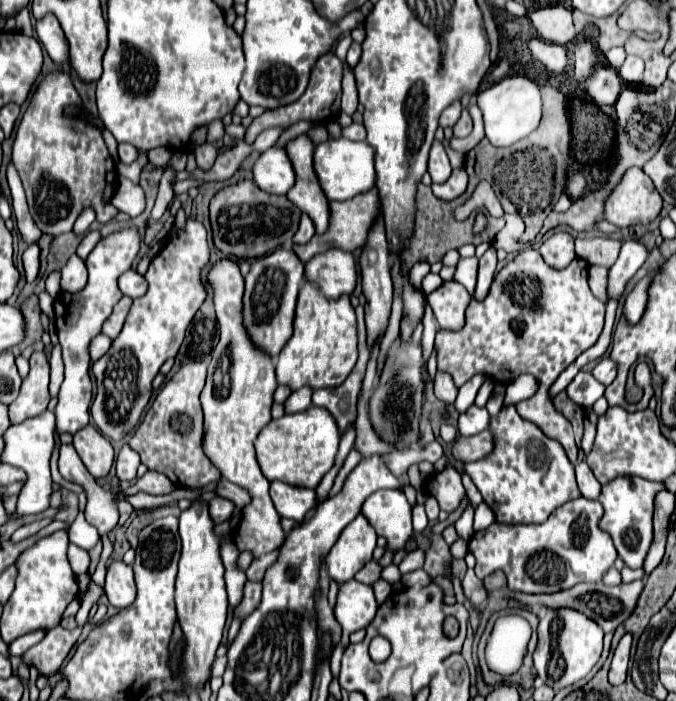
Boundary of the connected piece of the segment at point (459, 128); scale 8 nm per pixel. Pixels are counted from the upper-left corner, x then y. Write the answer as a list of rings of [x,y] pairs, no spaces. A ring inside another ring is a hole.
[[[462,110],[460,120],[454,124],[454,138],[466,138],[472,132],[472,118],[468,110]]]

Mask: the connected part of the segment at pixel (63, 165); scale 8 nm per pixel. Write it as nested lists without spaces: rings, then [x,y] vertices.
[[[62,70],[48,72],[30,98],[12,146],[12,162],[22,178],[30,214],[44,234],[54,236],[72,230],[74,220],[86,206],[96,210],[98,222],[110,222],[118,214],[110,204],[118,184],[116,166],[108,154],[102,130],[86,116],[66,114],[68,106],[82,108],[70,74]]]

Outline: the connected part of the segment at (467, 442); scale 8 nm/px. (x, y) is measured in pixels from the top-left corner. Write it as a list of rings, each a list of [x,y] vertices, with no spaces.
[[[484,430],[476,436],[458,436],[452,444],[452,458],[456,462],[474,462],[480,460],[482,456],[490,454],[492,448],[492,436],[490,430]]]

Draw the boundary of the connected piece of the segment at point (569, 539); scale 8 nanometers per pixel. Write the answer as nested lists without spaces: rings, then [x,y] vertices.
[[[576,498],[572,502],[562,504],[556,508],[550,518],[542,524],[500,524],[494,522],[486,530],[480,530],[472,536],[468,542],[468,550],[476,558],[476,576],[482,580],[488,574],[502,570],[508,578],[510,588],[514,592],[526,592],[526,594],[542,594],[542,592],[558,592],[562,588],[572,588],[574,584],[580,582],[598,582],[604,572],[614,564],[616,560],[616,548],[610,540],[610,534],[600,530],[600,518],[604,514],[604,508],[598,500],[588,500],[588,498]]]

